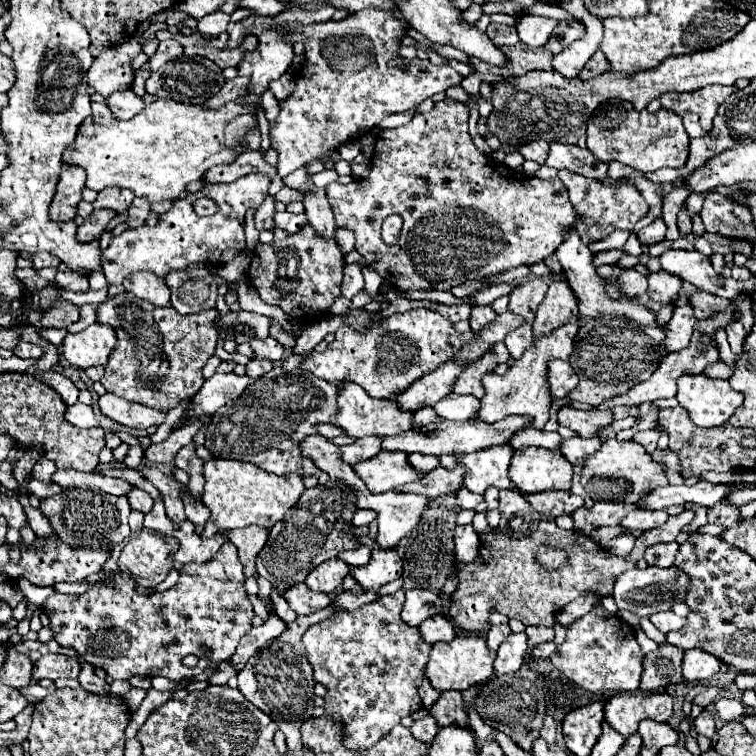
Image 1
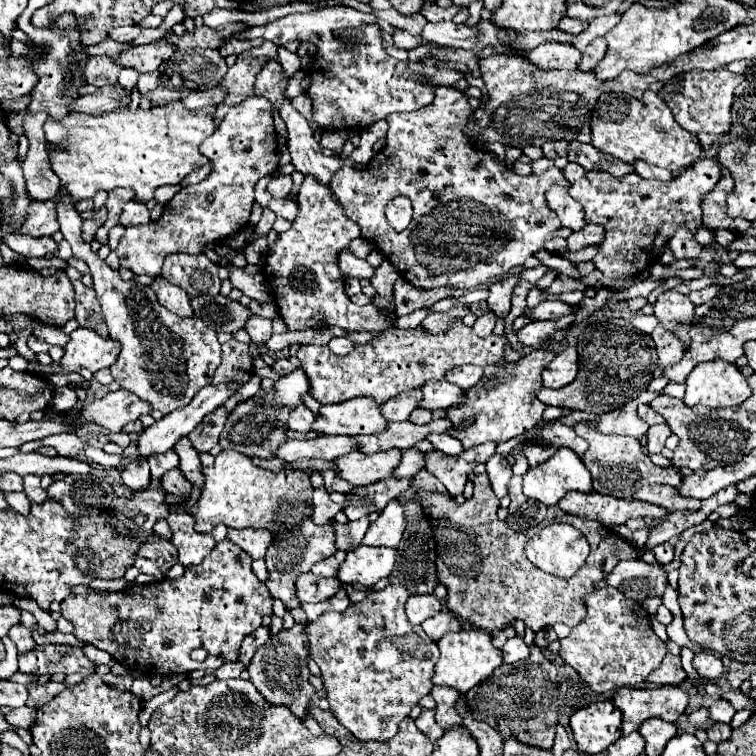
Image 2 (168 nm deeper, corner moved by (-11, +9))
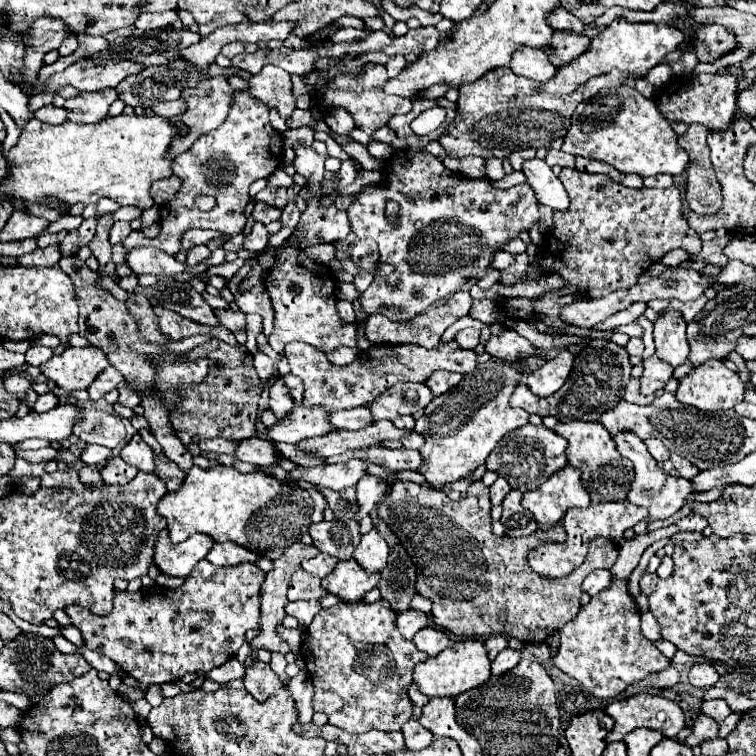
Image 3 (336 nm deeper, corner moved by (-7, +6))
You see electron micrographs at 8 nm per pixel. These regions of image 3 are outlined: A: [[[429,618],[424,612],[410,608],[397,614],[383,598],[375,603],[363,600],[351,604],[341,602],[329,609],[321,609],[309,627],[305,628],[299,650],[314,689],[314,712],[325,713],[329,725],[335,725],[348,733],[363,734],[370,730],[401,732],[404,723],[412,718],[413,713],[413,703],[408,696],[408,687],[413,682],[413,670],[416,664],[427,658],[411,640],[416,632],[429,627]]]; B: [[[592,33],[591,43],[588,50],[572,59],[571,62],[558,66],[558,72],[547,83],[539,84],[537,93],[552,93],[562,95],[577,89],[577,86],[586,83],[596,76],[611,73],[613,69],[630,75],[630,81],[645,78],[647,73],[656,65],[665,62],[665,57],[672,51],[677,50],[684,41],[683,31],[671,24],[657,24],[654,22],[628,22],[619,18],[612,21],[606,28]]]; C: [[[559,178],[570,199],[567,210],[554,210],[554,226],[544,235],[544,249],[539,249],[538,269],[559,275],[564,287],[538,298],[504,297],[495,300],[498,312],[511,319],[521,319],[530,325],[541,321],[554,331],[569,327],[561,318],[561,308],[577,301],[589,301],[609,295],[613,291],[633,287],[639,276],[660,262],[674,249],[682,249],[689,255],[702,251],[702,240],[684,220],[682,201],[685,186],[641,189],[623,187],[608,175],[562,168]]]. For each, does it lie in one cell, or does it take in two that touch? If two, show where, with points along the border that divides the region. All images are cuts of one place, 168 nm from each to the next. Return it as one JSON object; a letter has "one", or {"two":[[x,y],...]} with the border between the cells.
{"A":{"two":[[397,614],[395,618],[397,630],[410,640]]},"B":"one","C":"one"}

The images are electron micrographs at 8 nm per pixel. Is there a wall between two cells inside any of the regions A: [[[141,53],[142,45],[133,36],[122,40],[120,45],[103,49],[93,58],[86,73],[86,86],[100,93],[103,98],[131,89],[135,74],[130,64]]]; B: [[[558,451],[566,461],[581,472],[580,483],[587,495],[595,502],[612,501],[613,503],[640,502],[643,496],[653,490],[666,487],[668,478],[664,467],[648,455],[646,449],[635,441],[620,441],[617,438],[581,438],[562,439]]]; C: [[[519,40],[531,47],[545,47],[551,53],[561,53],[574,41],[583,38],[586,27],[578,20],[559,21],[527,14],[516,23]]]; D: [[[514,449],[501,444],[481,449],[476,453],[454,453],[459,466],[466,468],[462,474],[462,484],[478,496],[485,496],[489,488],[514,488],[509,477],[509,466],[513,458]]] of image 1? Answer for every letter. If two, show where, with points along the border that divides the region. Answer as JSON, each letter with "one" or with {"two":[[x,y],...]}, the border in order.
{"A":"one","B":{"two":[[602,440],[600,446],[592,454],[588,454],[578,467]]},"C":{"two":[[560,21],[552,30],[544,46]]},"D":"one"}

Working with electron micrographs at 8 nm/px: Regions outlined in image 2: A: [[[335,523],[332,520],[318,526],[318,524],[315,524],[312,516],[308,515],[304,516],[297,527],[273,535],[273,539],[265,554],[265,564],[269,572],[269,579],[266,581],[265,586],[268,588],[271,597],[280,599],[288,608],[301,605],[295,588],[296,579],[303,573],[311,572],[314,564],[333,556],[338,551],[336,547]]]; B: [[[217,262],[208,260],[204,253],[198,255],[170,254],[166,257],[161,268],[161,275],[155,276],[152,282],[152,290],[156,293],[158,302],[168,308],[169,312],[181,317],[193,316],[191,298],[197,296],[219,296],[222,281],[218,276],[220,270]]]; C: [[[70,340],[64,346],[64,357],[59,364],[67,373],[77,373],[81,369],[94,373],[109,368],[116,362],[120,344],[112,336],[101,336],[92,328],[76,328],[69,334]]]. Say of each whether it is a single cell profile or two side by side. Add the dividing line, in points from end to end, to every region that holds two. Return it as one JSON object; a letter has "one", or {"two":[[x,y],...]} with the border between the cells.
{"A":"one","B":{"two":[[161,274],[170,283],[178,286],[190,299]]},"C":"one"}

